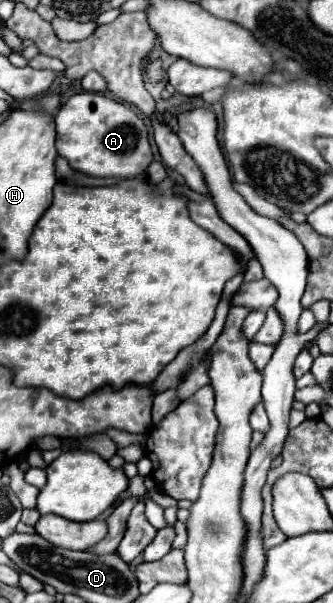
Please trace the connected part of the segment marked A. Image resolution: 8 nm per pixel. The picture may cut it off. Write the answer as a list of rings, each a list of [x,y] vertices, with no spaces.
[[[98,93],[72,95],[56,113],[56,147],[68,163],[94,177],[138,177],[152,161],[146,123],[124,103]]]

